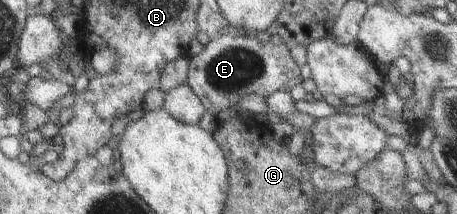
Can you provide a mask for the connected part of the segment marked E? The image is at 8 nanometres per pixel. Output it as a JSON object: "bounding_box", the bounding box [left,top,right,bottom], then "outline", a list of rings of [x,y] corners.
{"bounding_box":[186,34,304,117],"outline":[[[228,34],[211,39],[204,47],[205,49],[201,53],[190,56],[186,83],[198,96],[206,111],[208,110],[217,117],[225,115],[227,108],[237,107],[238,100],[247,95],[268,95],[273,91],[291,92],[291,88],[295,88],[304,80],[300,66],[295,64],[289,48],[285,44],[262,43],[255,37]]]}

